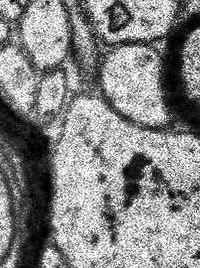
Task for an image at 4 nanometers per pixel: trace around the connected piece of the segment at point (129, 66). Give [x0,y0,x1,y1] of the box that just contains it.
[98,45,171,129]

